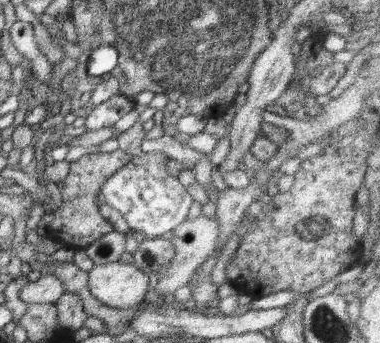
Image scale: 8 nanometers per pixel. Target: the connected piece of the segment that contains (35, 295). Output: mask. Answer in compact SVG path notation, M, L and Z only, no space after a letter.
M47 272L37 281L28 281L18 292L19 298L26 304L55 303L66 292L64 281Z

